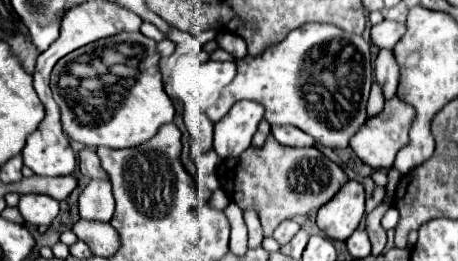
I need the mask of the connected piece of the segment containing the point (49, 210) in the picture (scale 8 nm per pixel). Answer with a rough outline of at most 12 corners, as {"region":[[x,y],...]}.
{"region":[[22,195],[18,209],[34,227],[50,225],[60,211],[48,195]]}

